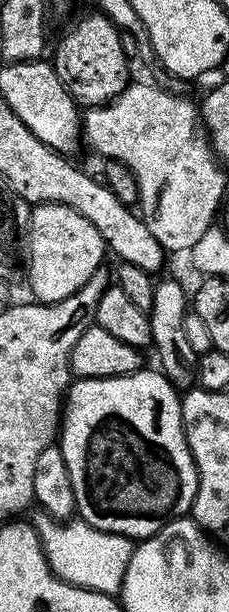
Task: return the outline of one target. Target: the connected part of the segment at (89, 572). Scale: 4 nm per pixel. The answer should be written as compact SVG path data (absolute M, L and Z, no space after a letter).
M42 512L37 516L33 520L33 525L44 547L49 568L56 574L58 580L75 585L77 588L94 589L96 592L112 596L120 593L122 580L135 547L130 537L99 531L79 518L58 521Z

